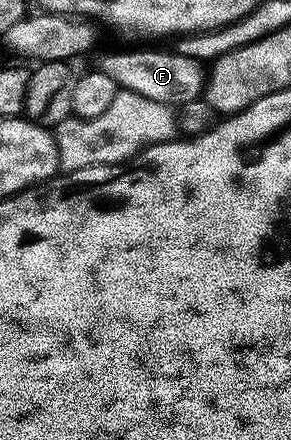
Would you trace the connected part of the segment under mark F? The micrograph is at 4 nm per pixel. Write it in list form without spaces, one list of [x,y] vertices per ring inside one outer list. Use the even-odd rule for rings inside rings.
[[[133,50],[107,55],[99,64],[99,70],[122,91],[134,92],[139,98],[149,101],[180,106],[200,97],[205,84],[205,74],[200,61],[179,55],[175,50]]]

